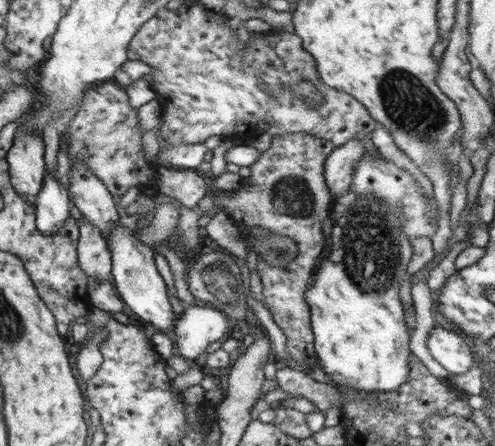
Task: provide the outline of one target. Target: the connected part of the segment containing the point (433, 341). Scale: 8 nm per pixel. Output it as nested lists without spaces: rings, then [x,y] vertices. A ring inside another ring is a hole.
[[[433,327],[427,340],[430,354],[453,376],[466,374],[476,364],[470,341],[444,327]]]

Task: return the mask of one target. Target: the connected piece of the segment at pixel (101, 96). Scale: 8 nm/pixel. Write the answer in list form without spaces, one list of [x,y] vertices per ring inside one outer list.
[[[97,84],[94,89],[88,89],[86,98],[82,100],[80,111],[76,113],[74,120],[64,129],[65,138],[69,140],[69,159],[71,160],[70,170],[74,170],[78,164],[84,164],[94,176],[98,177],[115,198],[126,194],[130,188],[128,184],[148,184],[150,178],[154,178],[154,168],[150,161],[146,161],[144,154],[140,152],[140,141],[144,130],[136,126],[116,126],[116,124],[126,124],[128,116],[136,116],[136,110],[132,110],[128,105],[128,95],[120,86],[116,84]]]

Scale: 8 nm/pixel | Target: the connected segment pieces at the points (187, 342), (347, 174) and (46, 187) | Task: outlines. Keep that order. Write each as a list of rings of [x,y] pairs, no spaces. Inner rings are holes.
[[[208,304],[188,306],[171,332],[176,342],[176,354],[191,364],[201,363],[207,354],[206,347],[226,334],[229,317]]]
[[[351,138],[327,156],[324,164],[324,178],[332,194],[332,199],[340,197],[351,188],[354,169],[365,154],[363,140]]]
[[[46,171],[42,188],[35,202],[37,227],[43,233],[55,234],[70,217],[70,201],[67,189],[58,181],[58,178]]]

